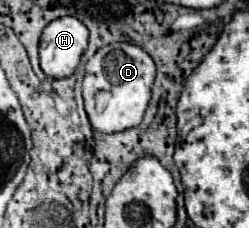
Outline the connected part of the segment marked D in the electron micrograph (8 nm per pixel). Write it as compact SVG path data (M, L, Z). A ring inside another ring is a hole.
M110 43L100 47L96 55L86 63L84 77L84 101L92 127L102 133L118 133L140 125L146 105L150 101L150 87L154 83L154 77L156 65L142 47L132 43ZM98 91L110 91L110 99L98 105Z

